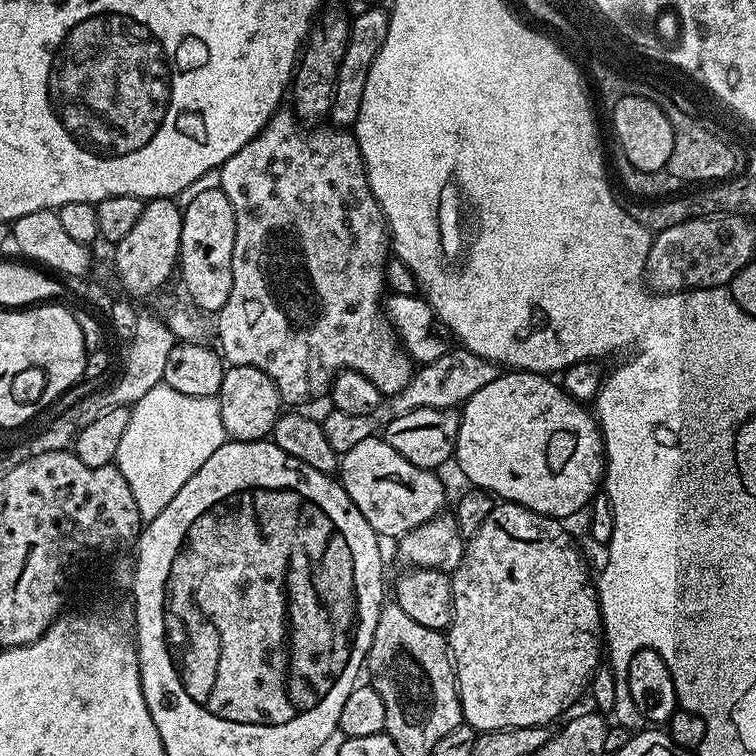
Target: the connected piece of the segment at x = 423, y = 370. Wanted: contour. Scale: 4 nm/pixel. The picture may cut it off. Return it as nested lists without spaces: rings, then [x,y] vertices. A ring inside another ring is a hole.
[[[459,346],[449,347],[442,358],[434,358],[434,362],[419,365],[413,371],[410,382],[402,386],[402,390],[393,396],[384,396],[381,399],[378,410],[372,416],[362,414],[342,414],[342,410],[332,408],[325,416],[322,416],[326,442],[334,446],[338,454],[343,454],[346,450],[358,446],[358,442],[366,442],[377,431],[378,425],[389,424],[394,418],[402,418],[402,414],[410,414],[410,410],[419,408],[454,408],[459,409],[464,401],[470,399],[482,386],[487,386],[489,382],[494,382],[502,374],[501,365],[479,357],[470,350]],[[377,420],[377,428],[375,424]]]

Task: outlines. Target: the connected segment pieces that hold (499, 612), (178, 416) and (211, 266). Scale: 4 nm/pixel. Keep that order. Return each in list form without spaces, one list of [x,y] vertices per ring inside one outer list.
[[[511,502],[497,503],[487,516],[486,522],[482,522],[482,526],[478,526],[478,530],[472,536],[467,537],[464,546],[464,557],[462,562],[457,566],[456,571],[451,573],[452,577],[452,623],[446,629],[446,639],[448,642],[448,650],[452,658],[452,666],[456,669],[456,689],[460,695],[460,705],[462,706],[462,714],[464,715],[463,723],[468,724],[471,728],[475,728],[477,733],[497,732],[503,728],[525,728],[526,726],[534,726],[535,724],[551,725],[552,716],[556,716],[560,712],[560,708],[568,708],[580,695],[585,695],[586,689],[589,687],[593,672],[596,671],[600,660],[600,648],[602,652],[602,625],[600,622],[600,602],[596,595],[596,585],[593,577],[588,577],[588,568],[584,565],[584,560],[580,557],[578,549],[572,545],[572,540],[568,537],[568,532],[563,528],[559,519],[543,516],[534,510],[530,510],[521,504]]]
[[[160,383],[154,386],[154,390],[138,398],[138,402],[130,409],[130,422],[126,422],[126,430],[122,433],[122,442],[118,442],[116,468],[126,478],[126,486],[130,486],[130,494],[134,494],[134,502],[138,505],[138,514],[141,521],[147,522],[158,518],[170,502],[174,502],[174,494],[202,470],[206,458],[214,454],[229,439],[226,430],[222,426],[222,410],[217,397],[193,398],[191,394],[181,394],[174,390],[169,384]]]
[[[221,188],[206,190],[182,209],[182,238],[178,276],[184,279],[187,299],[205,314],[215,314],[226,306],[234,282],[234,206]]]

